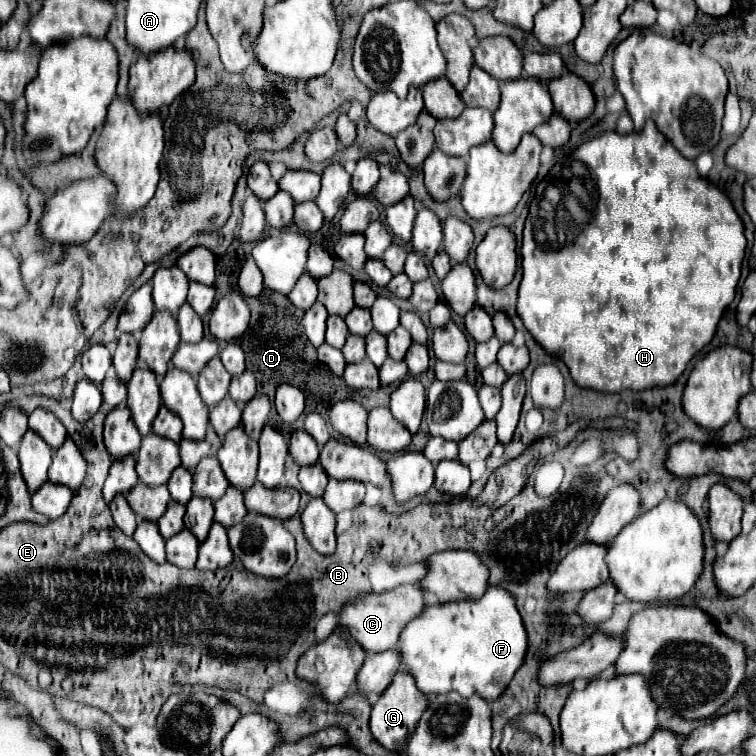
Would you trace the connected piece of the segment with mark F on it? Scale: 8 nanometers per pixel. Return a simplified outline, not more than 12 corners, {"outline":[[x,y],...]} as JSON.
{"outline":[[502,587],[428,605],[400,635],[426,695],[494,703],[528,633]]}

